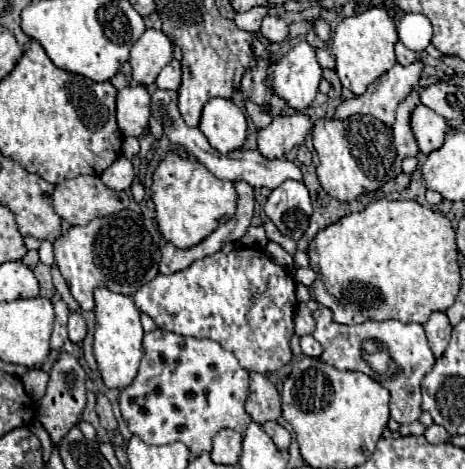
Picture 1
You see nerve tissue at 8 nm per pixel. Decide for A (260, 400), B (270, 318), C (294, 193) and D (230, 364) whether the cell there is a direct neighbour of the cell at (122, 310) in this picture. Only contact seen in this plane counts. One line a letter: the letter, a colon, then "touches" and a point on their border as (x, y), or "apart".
A: apart
B: touches (135, 305)
C: apart
D: touches (139, 363)

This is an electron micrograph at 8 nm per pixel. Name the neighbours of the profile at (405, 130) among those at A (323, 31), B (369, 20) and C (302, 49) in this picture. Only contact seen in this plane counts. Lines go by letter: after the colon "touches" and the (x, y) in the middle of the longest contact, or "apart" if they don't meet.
A: apart
B: apart
C: apart

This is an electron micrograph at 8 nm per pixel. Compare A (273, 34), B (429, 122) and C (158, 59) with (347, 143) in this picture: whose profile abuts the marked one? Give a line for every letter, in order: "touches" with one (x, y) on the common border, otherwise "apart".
A: apart
B: apart
C: apart

